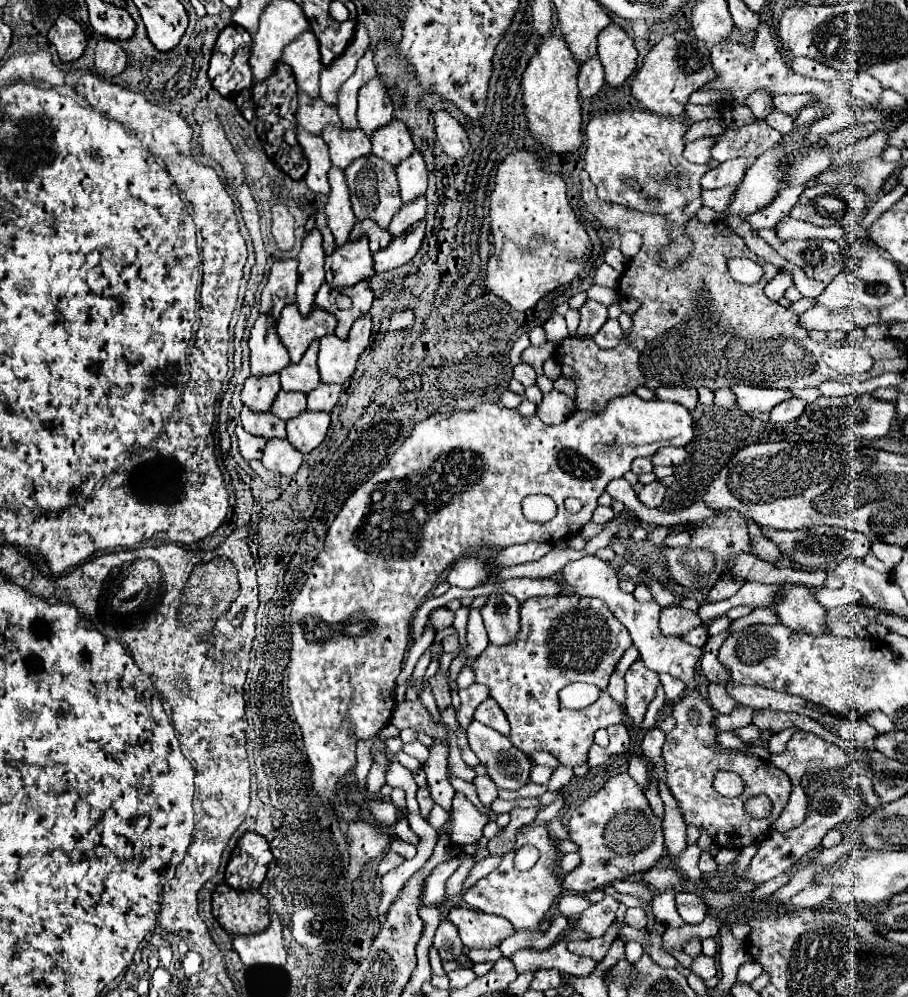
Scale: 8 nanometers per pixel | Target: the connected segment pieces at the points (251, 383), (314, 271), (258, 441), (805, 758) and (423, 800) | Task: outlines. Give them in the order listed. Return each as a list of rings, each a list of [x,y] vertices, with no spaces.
[[[278,373],[248,377],[242,389],[242,403],[254,411],[268,411],[276,393],[280,391]]]
[[[318,229],[306,233],[302,251],[298,255],[298,287],[296,287],[296,303],[302,315],[312,309],[314,295],[324,283],[324,249],[322,249],[322,235]]]
[[[236,425],[236,435],[238,435],[238,441],[240,441],[240,453],[242,453],[244,459],[250,461],[250,459],[262,457],[262,451],[264,451],[264,445],[266,445],[264,437],[248,433],[242,425]]]
[[[796,731],[788,741],[786,751],[780,755],[770,755],[768,761],[782,769],[790,781],[794,777],[800,781],[806,773],[828,773],[832,769],[852,765],[852,757],[842,747],[808,731]]]
[[[418,789],[416,799],[418,799],[418,805],[420,805],[420,815],[424,819],[428,819],[430,817],[430,811],[434,807],[434,799],[430,797],[430,791],[428,789]]]

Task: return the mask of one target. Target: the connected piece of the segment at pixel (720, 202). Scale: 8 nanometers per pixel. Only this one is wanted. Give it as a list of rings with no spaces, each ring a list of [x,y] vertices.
[[[722,187],[722,189],[712,189],[712,191],[702,189],[700,201],[702,201],[702,205],[706,205],[714,211],[722,211],[722,209],[728,209],[728,201],[734,191],[736,191],[736,187]]]

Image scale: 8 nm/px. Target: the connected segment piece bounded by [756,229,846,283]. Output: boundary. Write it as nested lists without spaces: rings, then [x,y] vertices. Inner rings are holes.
[[[759,229],[756,233],[788,263],[798,265],[810,279],[830,283],[844,267],[846,257],[838,247],[838,243],[834,241],[824,241],[824,239],[782,241],[776,237],[774,229]]]

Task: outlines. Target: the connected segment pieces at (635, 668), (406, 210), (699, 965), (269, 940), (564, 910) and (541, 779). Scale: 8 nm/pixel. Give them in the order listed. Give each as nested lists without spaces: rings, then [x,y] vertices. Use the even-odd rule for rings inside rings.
[[[636,659],[626,671],[626,711],[634,729],[642,725],[648,703],[654,699],[658,685],[658,675],[650,671],[640,659]]]
[[[424,195],[416,197],[412,203],[402,205],[400,211],[394,215],[390,227],[388,227],[388,231],[392,233],[392,237],[406,233],[416,221],[424,219],[424,215],[426,215],[426,205],[428,205],[428,203],[426,203],[426,197],[424,197]]]
[[[700,955],[700,957],[694,959],[694,963],[692,963],[692,971],[694,971],[698,977],[702,977],[704,981],[717,974],[714,959],[712,959],[712,957],[706,957],[706,955]]]
[[[276,913],[270,915],[270,925],[262,933],[232,937],[232,947],[246,967],[254,967],[254,965],[282,967],[286,963],[282,925]]]
[[[562,895],[558,899],[558,911],[564,917],[578,917],[580,913],[584,913],[592,903],[582,897],[582,895]]]
[[[536,765],[532,767],[532,773],[530,773],[530,779],[534,783],[542,783],[546,785],[550,781],[550,775],[552,775],[552,769],[550,767],[544,767],[544,765]]]

